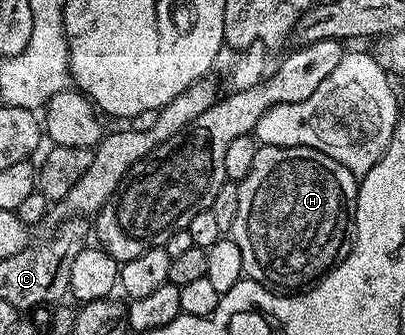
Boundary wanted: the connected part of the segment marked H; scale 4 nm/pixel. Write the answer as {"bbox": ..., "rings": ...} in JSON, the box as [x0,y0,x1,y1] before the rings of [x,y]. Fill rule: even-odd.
{"bbox":[231,146,358,288],"rings":[[[287,146],[272,153],[258,152],[251,172],[239,185],[242,195],[249,197],[250,194],[257,201],[243,200],[239,204],[231,231],[233,242],[239,244],[239,252],[243,252],[246,279],[273,288],[305,288],[316,283],[338,261],[347,242],[353,209],[357,206],[358,175],[315,148]]]}

